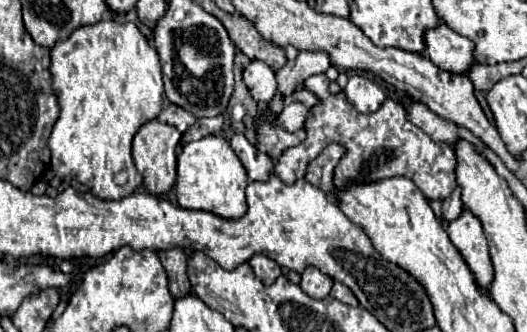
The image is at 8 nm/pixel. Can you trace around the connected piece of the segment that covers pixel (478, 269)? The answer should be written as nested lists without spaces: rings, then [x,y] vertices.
[[[464,210],[464,214],[458,220],[448,224],[446,232],[452,244],[462,254],[470,272],[474,274],[480,292],[484,296],[490,296],[490,286],[494,282],[494,268],[492,268],[492,260],[488,254],[488,244],[480,220],[472,216],[468,210]]]

